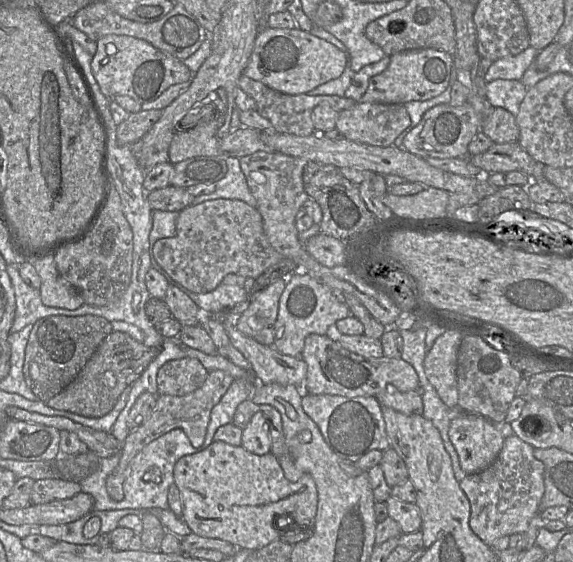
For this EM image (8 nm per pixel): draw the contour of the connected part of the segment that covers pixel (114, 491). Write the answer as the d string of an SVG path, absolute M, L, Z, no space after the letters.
M213 370L208 372L202 386L187 395L173 396L159 394L157 404L149 419L141 427L131 431L122 443L120 461L106 479L106 489L109 496L115 501L120 501L124 498L123 484L125 470L129 463L143 447L167 432L173 429L182 429L188 436L191 444L194 447L200 447L205 441L212 409L219 403L234 380L225 371Z

